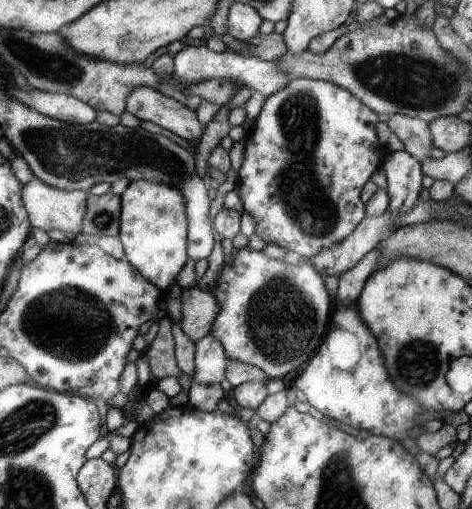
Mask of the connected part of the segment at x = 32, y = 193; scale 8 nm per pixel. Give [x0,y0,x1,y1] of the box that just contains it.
[22,177,90,239]

